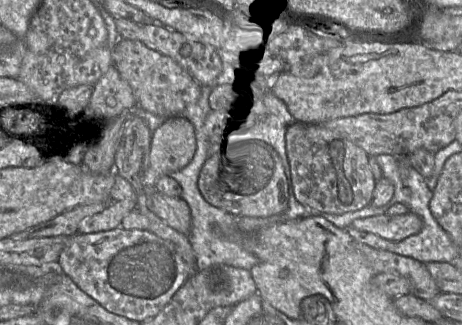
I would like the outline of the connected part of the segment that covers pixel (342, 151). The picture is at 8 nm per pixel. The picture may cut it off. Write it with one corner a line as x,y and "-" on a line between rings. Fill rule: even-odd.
295,122
287,128
285,140
293,192
297,201
306,209
340,215
360,210
371,203
376,181
369,167
369,155
347,137
323,124

